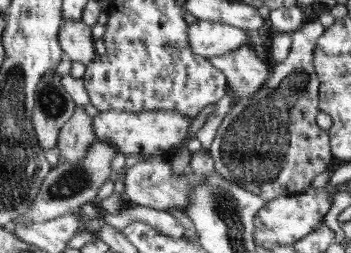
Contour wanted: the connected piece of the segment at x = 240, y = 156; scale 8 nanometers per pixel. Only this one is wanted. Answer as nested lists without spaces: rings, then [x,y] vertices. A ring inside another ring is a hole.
[[[319,20],[306,21],[298,30],[291,33],[288,56],[283,61],[271,63],[272,74],[264,86],[256,91],[254,97],[237,99],[237,103],[233,104],[223,118],[215,139],[208,148],[219,176],[250,193],[259,195],[266,203],[275,197],[304,193],[311,187],[313,178],[330,170],[335,160],[327,131],[320,129],[315,120],[316,115],[320,113],[318,108],[320,81],[314,68],[313,58],[317,40],[323,35],[325,28]]]

